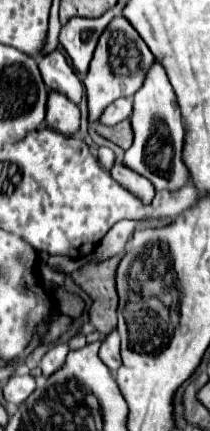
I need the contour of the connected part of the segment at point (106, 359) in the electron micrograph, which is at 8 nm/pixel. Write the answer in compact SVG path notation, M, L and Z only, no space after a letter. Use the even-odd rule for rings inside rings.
M113 331L105 337L101 349L99 349L101 361L109 367L111 373L115 373L121 367L121 353L119 353L119 333Z

